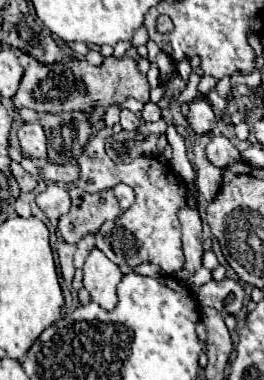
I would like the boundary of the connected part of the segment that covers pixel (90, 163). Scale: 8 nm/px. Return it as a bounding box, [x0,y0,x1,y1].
[76,126,186,274]

